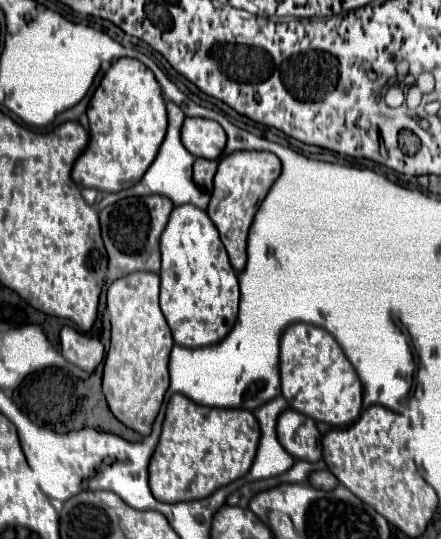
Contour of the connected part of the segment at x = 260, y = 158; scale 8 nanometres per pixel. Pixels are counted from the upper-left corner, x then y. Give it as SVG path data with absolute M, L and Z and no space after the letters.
M233 152L219 162L215 188L207 208L209 218L221 234L221 242L229 252L231 266L241 272L247 264L247 232L269 188L281 174L281 160L271 152Z

